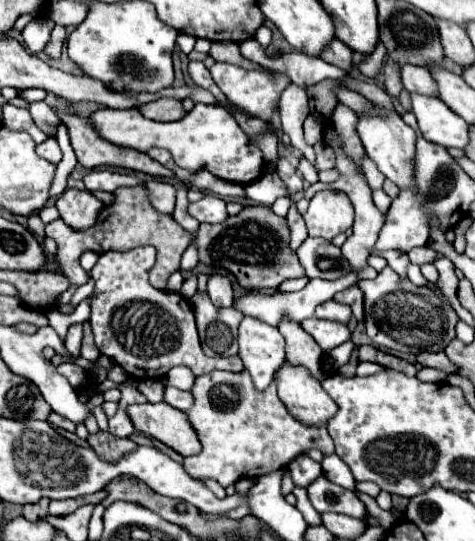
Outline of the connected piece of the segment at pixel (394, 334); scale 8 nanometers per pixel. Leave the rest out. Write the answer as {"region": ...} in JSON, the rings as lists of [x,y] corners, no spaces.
{"region":[[[385,266],[375,280],[359,280],[357,286],[365,296],[367,336],[375,346],[405,354],[419,354],[425,350],[445,350],[445,346],[455,338],[455,310],[443,308],[439,298],[429,288],[421,288],[409,280],[401,280],[389,266]]]}

